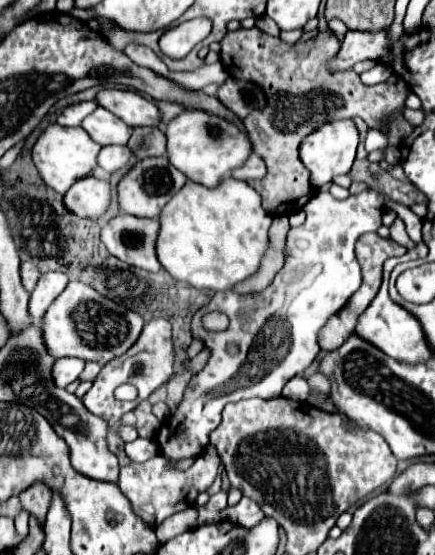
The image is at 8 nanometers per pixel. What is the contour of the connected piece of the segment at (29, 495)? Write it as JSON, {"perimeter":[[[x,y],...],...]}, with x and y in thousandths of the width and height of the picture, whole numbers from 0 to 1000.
{"perimeter":[[[80,868],[62,883],[44,890],[48,912],[67,919],[76,930],[90,933],[90,941],[103,941],[103,926],[113,919],[113,901],[117,901],[117,883],[103,876],[103,868]]]}

